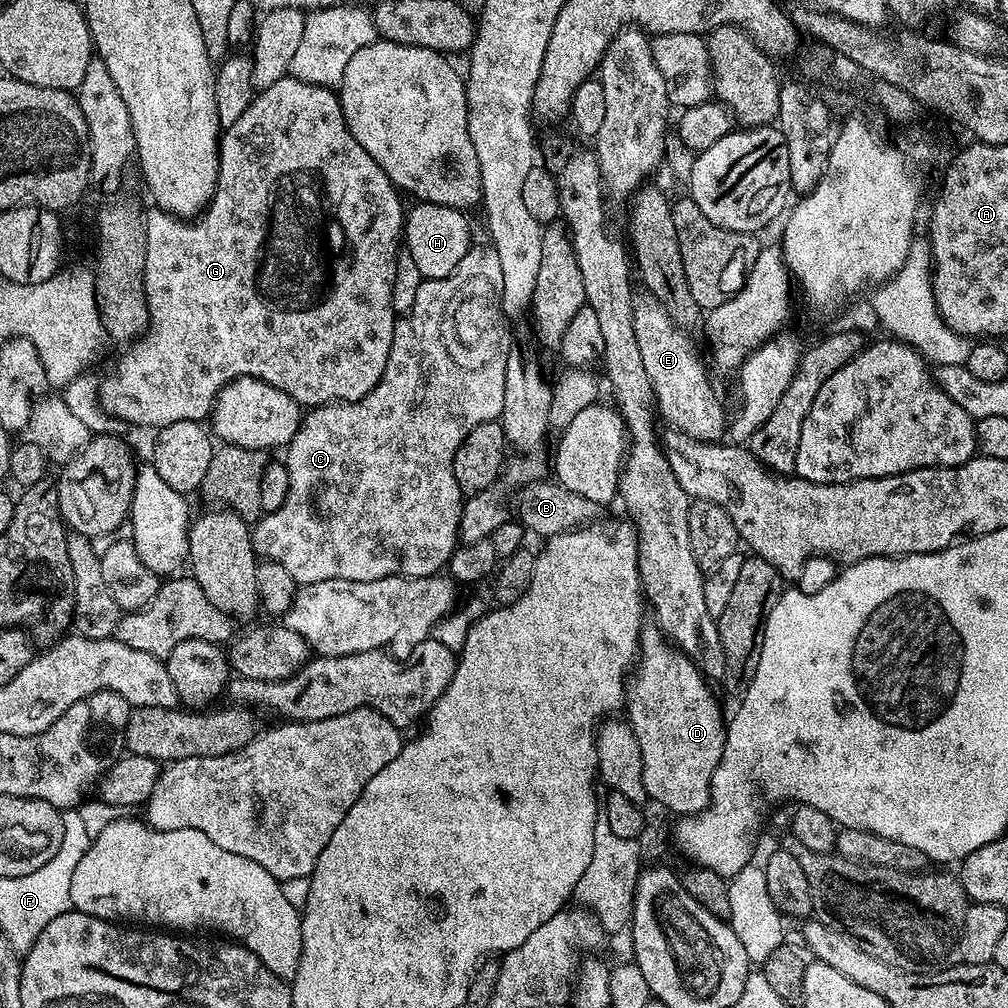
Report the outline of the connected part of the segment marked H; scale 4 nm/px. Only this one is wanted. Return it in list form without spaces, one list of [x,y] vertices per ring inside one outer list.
[[[413,203],[407,209],[404,217],[404,231],[402,244],[406,254],[414,262],[421,279],[437,280],[446,278],[453,273],[454,266],[466,258],[468,249],[473,247],[472,228],[463,211],[450,206],[438,206],[437,204]]]

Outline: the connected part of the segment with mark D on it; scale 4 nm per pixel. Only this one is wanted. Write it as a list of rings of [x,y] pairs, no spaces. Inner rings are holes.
[[[641,627],[640,630],[638,659],[626,692],[626,720],[632,726],[638,750],[642,750],[642,782],[646,786],[648,800],[657,800],[662,807],[669,808],[672,812],[680,812],[676,814],[681,817],[694,816],[708,807],[714,770],[724,749],[726,716],[720,713],[720,704],[712,693],[713,685],[695,662],[673,647],[659,627],[648,627]]]

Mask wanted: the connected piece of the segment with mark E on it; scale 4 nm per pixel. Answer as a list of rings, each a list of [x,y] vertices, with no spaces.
[[[640,290],[632,298],[632,314],[634,322],[634,338],[638,338],[638,350],[642,354],[642,367],[646,369],[646,378],[650,378],[652,396],[656,399],[658,414],[664,418],[665,425],[669,429],[676,429],[690,438],[720,442],[726,436],[726,416],[723,416],[724,408],[712,389],[712,380],[696,353],[696,344],[687,336],[681,325],[675,324],[666,314],[666,310],[647,290]]]

